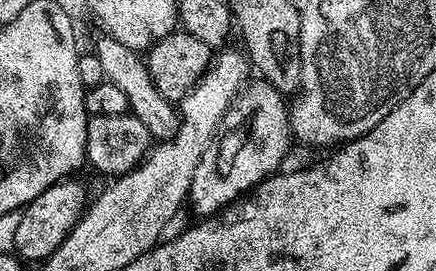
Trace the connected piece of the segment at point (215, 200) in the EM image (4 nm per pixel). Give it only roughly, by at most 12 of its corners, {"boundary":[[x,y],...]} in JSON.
{"boundary":[[242,88],[195,167],[198,218],[284,166],[289,115],[277,90]]}

